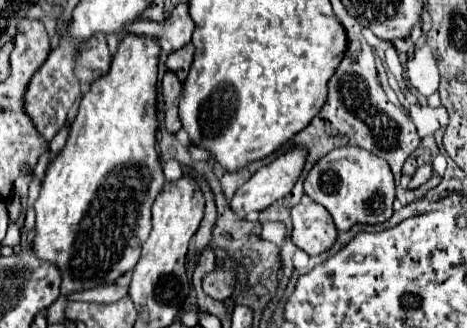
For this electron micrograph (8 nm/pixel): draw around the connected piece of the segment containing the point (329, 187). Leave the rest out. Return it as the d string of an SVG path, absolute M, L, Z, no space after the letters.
M342 147L324 155L308 173L304 181L304 193L324 205L332 215L338 231L350 231L354 225L378 225L392 217L394 209L394 177L388 163L362 149L362 147Z

